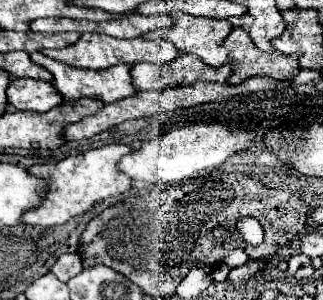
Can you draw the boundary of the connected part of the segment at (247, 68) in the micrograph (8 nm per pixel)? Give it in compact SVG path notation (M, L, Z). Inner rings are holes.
M236 27L224 41L228 49L228 59L232 65L232 77L228 79L230 85L238 85L250 77L272 77L276 81L288 81L298 71L298 57L296 55L282 55L282 53L262 53L254 43L252 37Z

